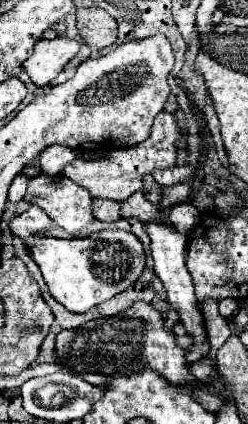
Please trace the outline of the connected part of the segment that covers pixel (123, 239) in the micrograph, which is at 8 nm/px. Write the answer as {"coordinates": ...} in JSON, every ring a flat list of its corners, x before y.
{"coordinates":[[99,230,91,238,59,240,31,236,25,240,31,258,39,266,49,294,69,312,87,312,97,304,129,288,145,268,145,252,135,234,125,230]]}

